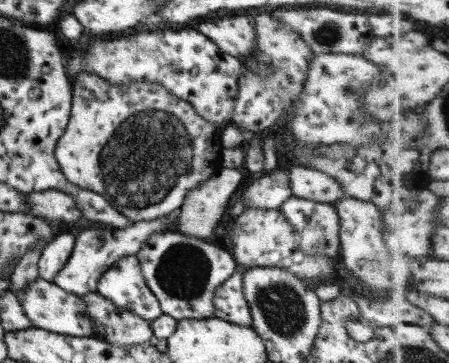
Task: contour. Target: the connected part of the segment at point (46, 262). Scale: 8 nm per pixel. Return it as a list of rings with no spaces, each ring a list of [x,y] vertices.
[[[63,233],[55,236],[48,245],[44,246],[38,259],[39,277],[52,282],[58,271],[64,267],[74,250],[76,236]]]

